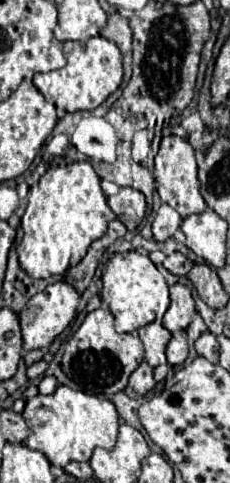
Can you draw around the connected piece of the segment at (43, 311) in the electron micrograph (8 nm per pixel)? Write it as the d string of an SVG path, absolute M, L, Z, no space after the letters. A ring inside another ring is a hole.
M65 281L53 283L45 291L31 297L19 313L19 325L23 333L23 351L33 351L33 349L45 351L53 343L53 339L73 321L77 305L79 305L79 293Z

